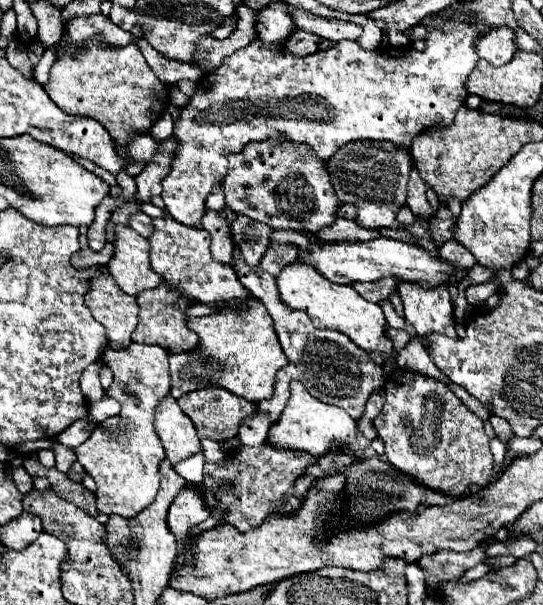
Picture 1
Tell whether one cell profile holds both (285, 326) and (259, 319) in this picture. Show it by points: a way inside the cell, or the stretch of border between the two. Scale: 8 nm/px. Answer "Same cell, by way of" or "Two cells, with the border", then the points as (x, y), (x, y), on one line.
Two cells, with the border (253, 298), (259, 299), (271, 315), (276, 335), (280, 340), (281, 350), (284, 350), (289, 361), (286, 367), (282, 367), (277, 372), (276, 380)

